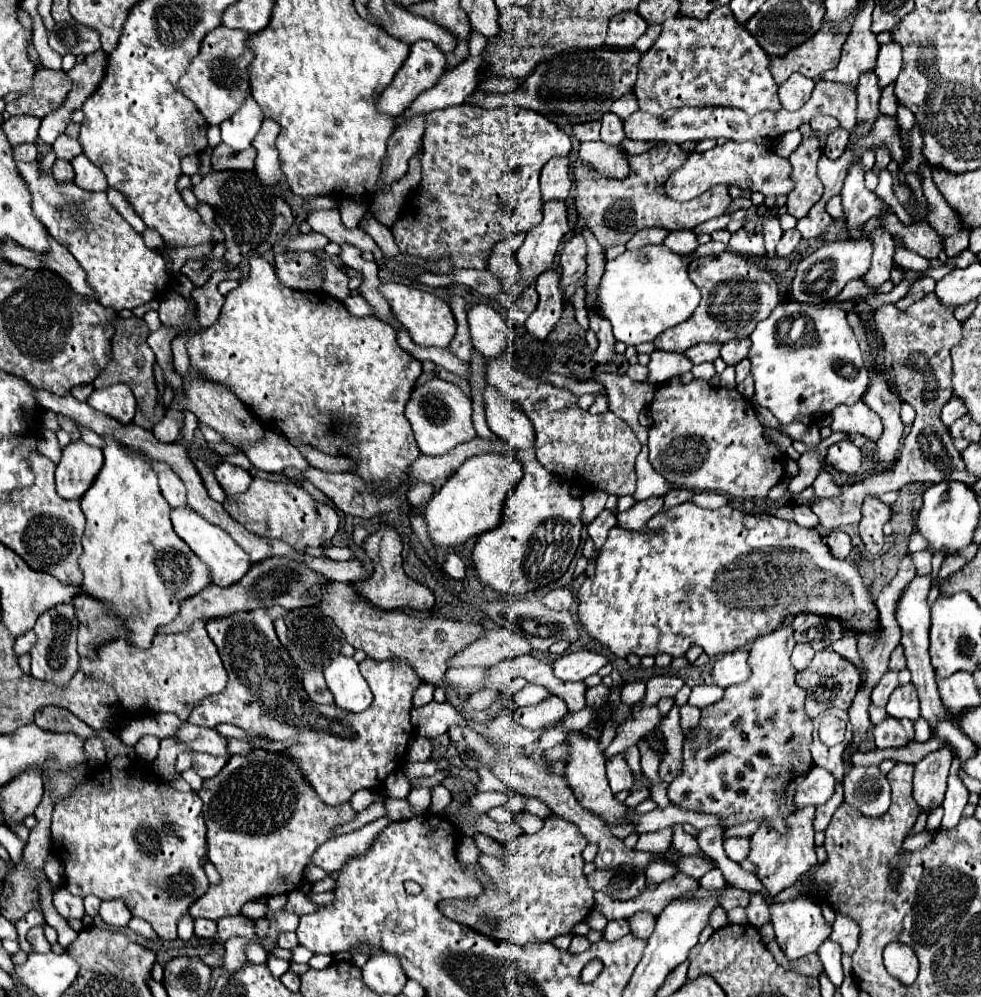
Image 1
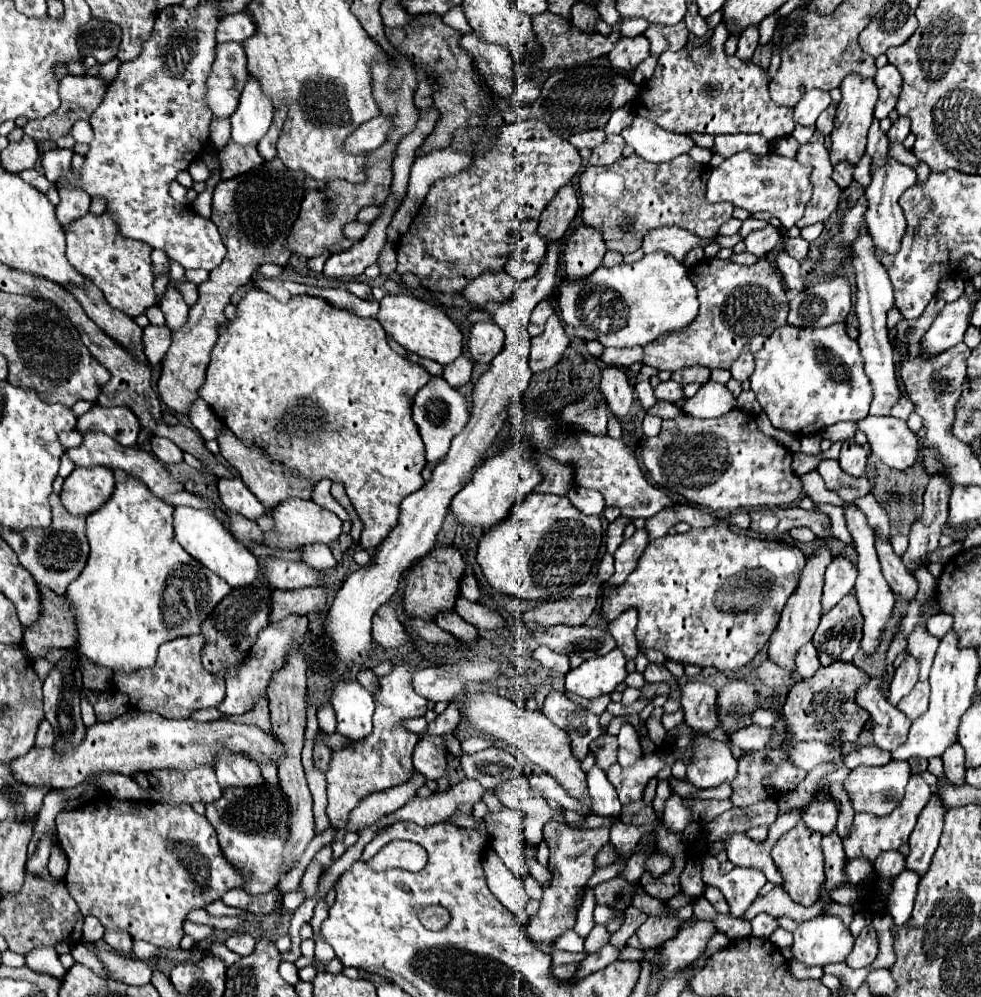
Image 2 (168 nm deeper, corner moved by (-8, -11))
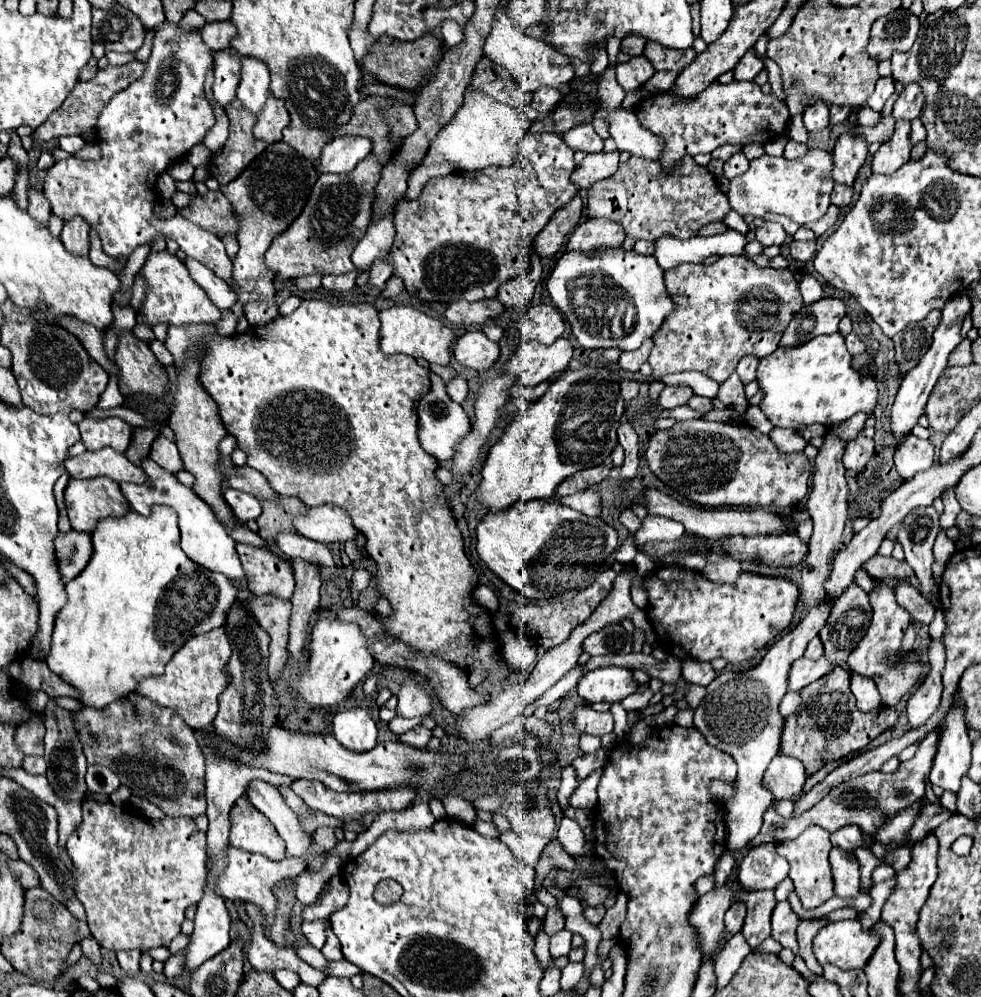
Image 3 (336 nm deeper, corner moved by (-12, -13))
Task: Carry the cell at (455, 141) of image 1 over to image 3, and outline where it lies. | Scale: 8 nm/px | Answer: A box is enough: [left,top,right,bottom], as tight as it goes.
[389,134,577,302]

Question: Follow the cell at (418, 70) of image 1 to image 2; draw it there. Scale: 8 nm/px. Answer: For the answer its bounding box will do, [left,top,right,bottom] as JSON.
[345,116,391,154]

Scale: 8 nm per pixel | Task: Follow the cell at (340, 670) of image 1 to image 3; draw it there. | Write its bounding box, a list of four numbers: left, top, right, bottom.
[333,708,377,752]

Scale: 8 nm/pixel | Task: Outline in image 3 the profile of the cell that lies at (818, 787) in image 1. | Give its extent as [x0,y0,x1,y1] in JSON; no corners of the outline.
[831,826,867,852]

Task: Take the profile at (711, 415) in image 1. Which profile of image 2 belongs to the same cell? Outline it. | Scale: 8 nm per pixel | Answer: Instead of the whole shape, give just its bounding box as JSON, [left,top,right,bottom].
[641,408,801,510]

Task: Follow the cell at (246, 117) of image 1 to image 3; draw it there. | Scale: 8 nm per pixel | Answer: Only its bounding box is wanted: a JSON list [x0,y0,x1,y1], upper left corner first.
[237,56,269,114]

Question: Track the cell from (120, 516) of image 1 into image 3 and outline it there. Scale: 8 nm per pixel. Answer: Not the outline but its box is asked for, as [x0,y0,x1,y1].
[47,506,237,710]

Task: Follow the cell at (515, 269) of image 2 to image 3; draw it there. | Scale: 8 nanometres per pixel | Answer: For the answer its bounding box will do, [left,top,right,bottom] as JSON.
[497,254,541,308]

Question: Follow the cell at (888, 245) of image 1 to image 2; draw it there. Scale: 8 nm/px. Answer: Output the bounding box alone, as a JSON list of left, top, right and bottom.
[865,158,917,254]

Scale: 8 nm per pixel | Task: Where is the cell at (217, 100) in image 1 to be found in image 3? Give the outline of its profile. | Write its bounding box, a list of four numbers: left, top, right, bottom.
[213,52,241,106]

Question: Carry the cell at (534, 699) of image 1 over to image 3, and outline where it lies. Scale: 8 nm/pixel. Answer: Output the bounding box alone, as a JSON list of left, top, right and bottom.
[573,706,613,736]

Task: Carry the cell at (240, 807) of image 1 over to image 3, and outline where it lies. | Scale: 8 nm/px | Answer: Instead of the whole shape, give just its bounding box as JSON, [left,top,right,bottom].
[229,796,285,860]

